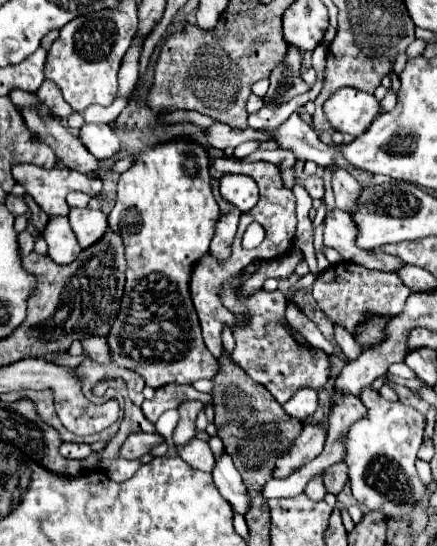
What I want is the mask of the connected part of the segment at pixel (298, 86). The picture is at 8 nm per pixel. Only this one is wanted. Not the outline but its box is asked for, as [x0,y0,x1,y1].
[264,47,308,99]

